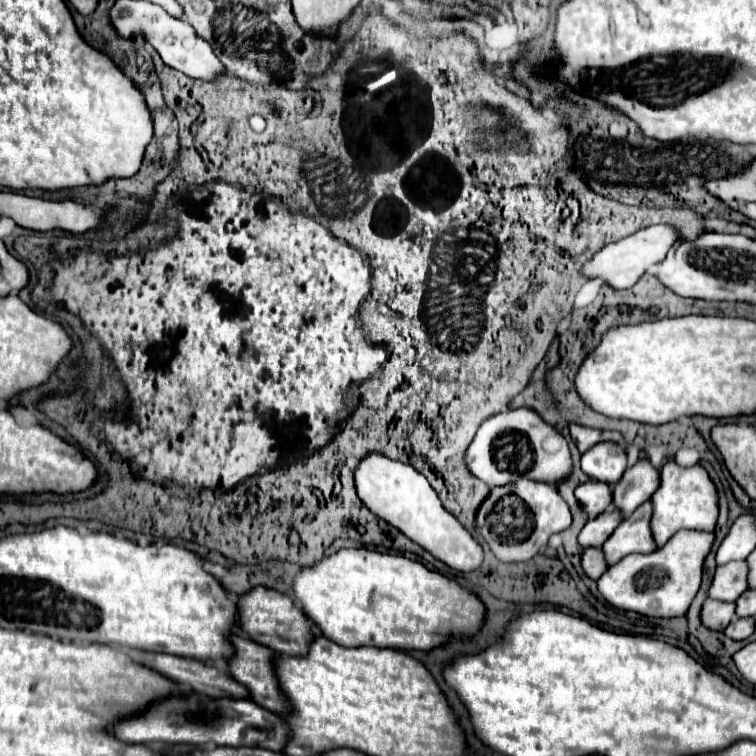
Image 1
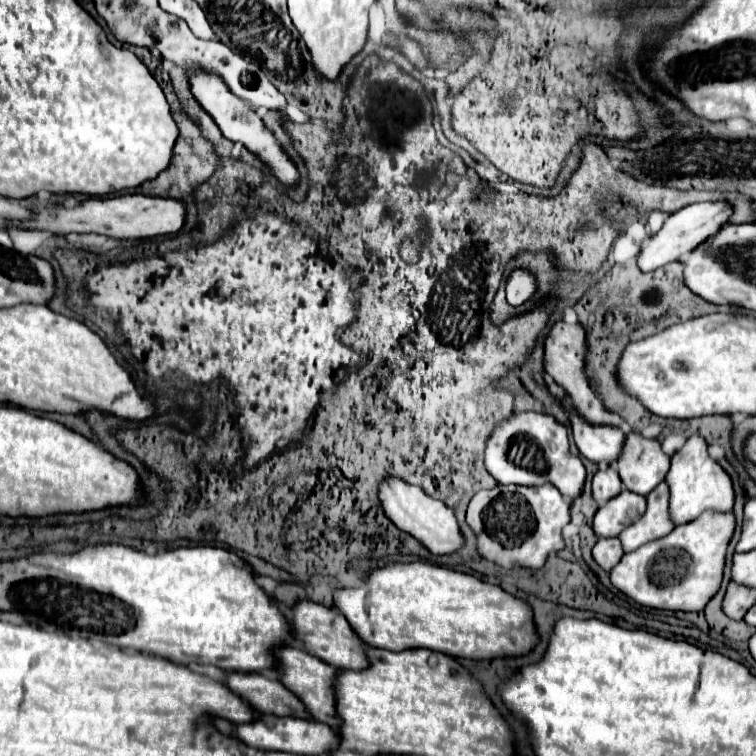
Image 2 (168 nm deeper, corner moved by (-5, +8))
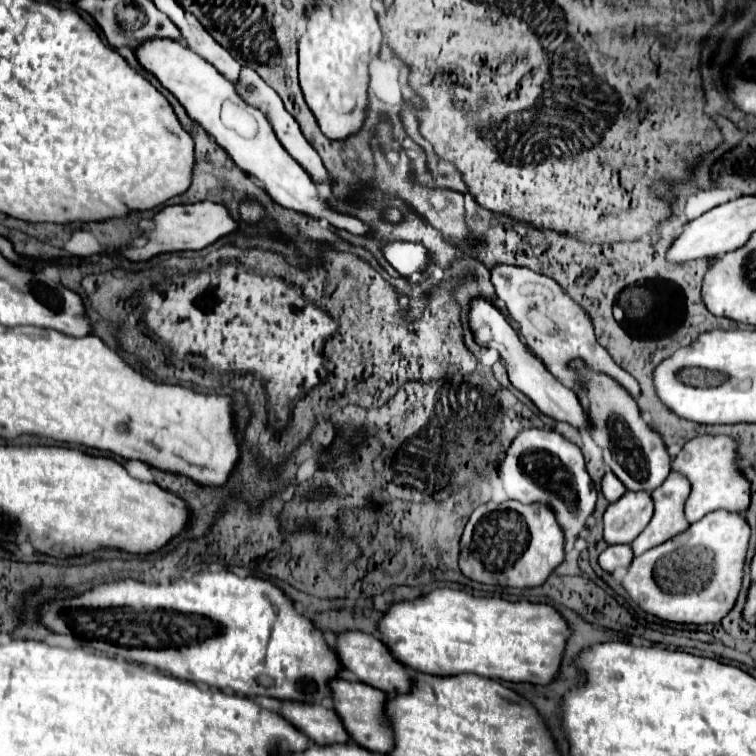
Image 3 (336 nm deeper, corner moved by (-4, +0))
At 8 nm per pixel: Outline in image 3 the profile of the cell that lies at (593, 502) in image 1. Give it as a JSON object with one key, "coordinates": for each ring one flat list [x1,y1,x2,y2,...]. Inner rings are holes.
{"coordinates":[[607,472,601,480,601,492,607,498,607,502,617,502,623,494,625,494,625,486,617,480,617,476,613,472]]}

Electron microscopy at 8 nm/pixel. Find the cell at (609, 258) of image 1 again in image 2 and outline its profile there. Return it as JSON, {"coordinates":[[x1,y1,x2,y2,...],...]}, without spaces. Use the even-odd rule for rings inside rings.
{"coordinates":[[716,200,716,202,700,202,700,204,690,204,678,212,672,214,672,218,660,228,660,232,648,240,642,246,642,252,638,256,638,266,642,272,652,272,664,264,670,264,674,260,682,260,686,258,694,248,698,248,698,244,706,242,708,238,716,236,722,226,728,224,730,216,734,214,732,204,724,202,724,200]]}

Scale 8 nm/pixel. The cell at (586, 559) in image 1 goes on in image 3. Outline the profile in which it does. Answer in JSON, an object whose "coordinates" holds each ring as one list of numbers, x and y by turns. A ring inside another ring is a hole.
{"coordinates":[[627,544,609,546,599,554,599,566,609,574,613,574,617,568,627,568,631,560,633,560,633,550]]}

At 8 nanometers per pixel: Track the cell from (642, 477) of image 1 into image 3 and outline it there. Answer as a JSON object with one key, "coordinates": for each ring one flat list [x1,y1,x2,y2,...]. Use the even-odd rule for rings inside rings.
{"coordinates":[[597,376,597,384,593,384,585,396,589,400,589,418,593,422,587,432,603,450,603,460,627,490,651,494,671,472,671,458,661,442,661,436,649,430,649,426,641,420,635,398,631,398,619,384,613,384,607,376]]}

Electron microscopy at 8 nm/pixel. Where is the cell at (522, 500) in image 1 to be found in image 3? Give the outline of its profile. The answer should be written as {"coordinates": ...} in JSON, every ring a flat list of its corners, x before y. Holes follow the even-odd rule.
{"coordinates":[[487,502,475,508,461,536,461,572,483,584,513,588,541,586,563,562,563,528,547,504]]}

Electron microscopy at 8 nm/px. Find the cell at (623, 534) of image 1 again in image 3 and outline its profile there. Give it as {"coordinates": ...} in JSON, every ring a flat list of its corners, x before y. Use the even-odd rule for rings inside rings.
{"coordinates":[[671,472,665,484,661,484,661,488,651,494,655,514,647,528,631,542,635,556,641,556,649,548,663,544,689,528,683,516,685,496,689,496,689,482,683,476,677,476,677,472]]}

